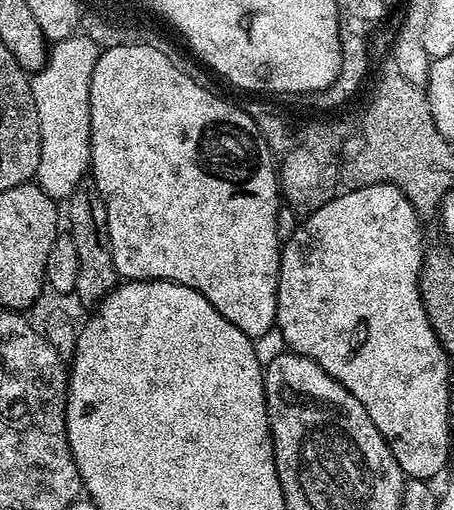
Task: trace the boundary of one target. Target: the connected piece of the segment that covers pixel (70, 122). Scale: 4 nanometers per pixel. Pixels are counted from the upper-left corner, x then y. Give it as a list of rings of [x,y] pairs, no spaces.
[[[74,32],[69,38],[54,41],[48,51],[45,67],[31,78],[31,92],[39,112],[41,155],[35,179],[54,200],[68,199],[90,169],[91,156],[91,100],[89,85],[91,72],[99,60],[102,47],[84,32]]]

